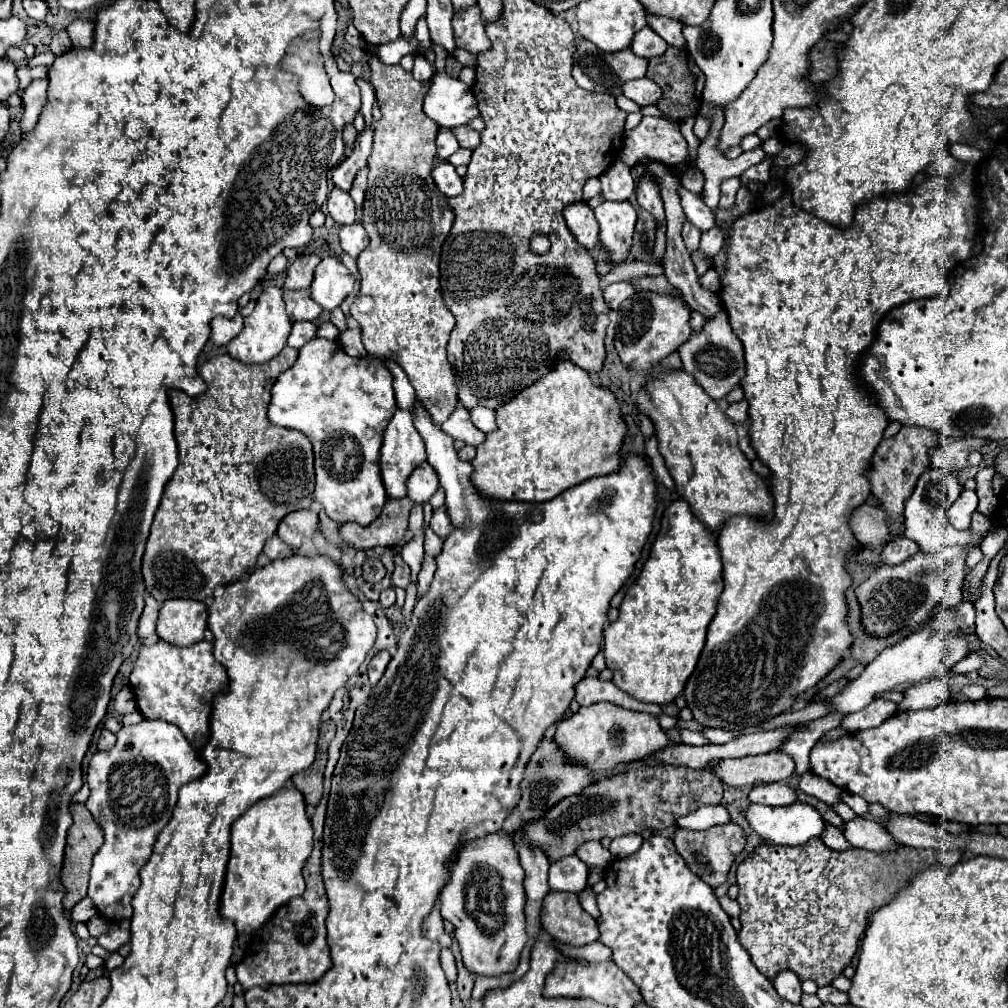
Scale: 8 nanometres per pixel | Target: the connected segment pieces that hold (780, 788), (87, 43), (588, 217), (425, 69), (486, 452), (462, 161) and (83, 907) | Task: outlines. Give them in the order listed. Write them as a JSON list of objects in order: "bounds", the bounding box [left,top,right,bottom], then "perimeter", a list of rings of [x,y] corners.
[{"bounds":[750,782,796,806],"perimeter":[[[784,782],[758,784],[750,790],[750,802],[766,806],[790,806],[796,802],[796,790]]]},{"bounds":[68,20,94,48],"perimeter":[[[74,20],[68,28],[74,48],[90,48],[94,44],[94,24],[88,20]]]},{"bounds":[564,202,600,254],"perimeter":[[[586,202],[572,204],[564,210],[564,220],[572,236],[580,246],[584,246],[588,252],[596,254],[600,240],[598,240],[598,222],[594,218],[594,212],[586,206]]]},{"bounds":[412,56,432,80],"perimeter":[[[414,56],[414,68],[412,68],[412,74],[414,74],[414,78],[416,80],[428,80],[428,78],[432,78],[432,66],[430,66],[430,62],[424,58],[424,56]]]},{"bounds":[470,362,626,502],"perimeter":[[[560,362],[560,366],[556,366],[556,370],[552,370],[548,376],[540,378],[536,384],[524,388],[516,398],[512,398],[512,402],[500,406],[500,410],[496,410],[496,424],[498,424],[498,430],[496,432],[490,432],[486,434],[486,440],[476,448],[476,456],[474,460],[470,462],[474,466],[474,472],[472,472],[472,484],[476,488],[476,492],[480,496],[486,496],[486,498],[496,498],[496,500],[520,500],[520,502],[548,502],[552,498],[556,498],[558,494],[562,494],[564,490],[588,480],[588,478],[594,478],[594,476],[606,476],[606,474],[612,474],[620,468],[620,446],[622,446],[622,440],[624,440],[624,434],[626,434],[626,424],[620,416],[620,406],[614,398],[612,392],[600,388],[600,386],[594,386],[594,382],[590,380],[590,376],[578,368],[576,364],[572,362]]]},{"bounds":[448,148,472,166],"perimeter":[[[458,148],[458,152],[454,152],[454,154],[448,158],[448,162],[450,162],[452,166],[468,166],[470,156],[472,156],[470,150],[466,150],[466,148]]]},{"bounds":[72,898,96,922],"perimeter":[[[84,898],[80,904],[72,908],[72,920],[74,922],[88,922],[92,916],[96,916],[96,906],[92,904],[90,898]]]}]

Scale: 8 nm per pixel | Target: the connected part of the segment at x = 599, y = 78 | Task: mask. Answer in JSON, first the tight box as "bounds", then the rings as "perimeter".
{"bounds":[572,38,646,98],"perimeter":[[[578,38],[578,50],[574,52],[574,70],[572,76],[582,90],[612,94],[618,98],[622,94],[622,84],[640,76],[646,76],[646,60],[634,56],[632,50],[620,50],[616,54],[602,54],[592,42]]]}

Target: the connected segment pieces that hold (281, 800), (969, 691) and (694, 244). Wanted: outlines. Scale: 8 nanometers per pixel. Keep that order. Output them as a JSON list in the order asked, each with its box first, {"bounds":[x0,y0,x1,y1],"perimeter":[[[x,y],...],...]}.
[{"bounds":[220,786,312,934],"perimeter":[[[294,786],[260,800],[232,824],[230,862],[226,868],[220,914],[234,920],[238,934],[258,930],[274,910],[290,898],[304,894],[302,866],[312,852],[312,836],[304,796]]]},{"bounds":[960,684,986,700],"perimeter":[[[976,684],[964,686],[960,692],[962,692],[962,696],[968,698],[968,700],[982,700],[982,698],[986,698],[986,688],[984,688],[984,686],[976,686]]]},{"bounds":[682,222,702,252],"perimeter":[[[690,222],[684,224],[682,238],[684,238],[684,244],[686,244],[688,252],[698,252],[700,250],[700,236],[702,236],[702,232],[696,226],[692,226]]]}]

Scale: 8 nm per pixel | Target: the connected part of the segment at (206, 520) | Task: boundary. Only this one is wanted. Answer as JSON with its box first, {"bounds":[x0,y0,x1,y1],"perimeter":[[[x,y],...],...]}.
{"bounds":[142,346,314,604],"perimeter":[[[286,346],[276,358],[272,358],[266,364],[244,364],[244,362],[236,362],[230,354],[220,354],[210,358],[208,362],[204,362],[198,368],[198,374],[202,376],[202,380],[208,384],[208,390],[200,396],[188,396],[182,390],[168,390],[168,398],[170,398],[170,406],[174,412],[174,436],[178,442],[178,452],[180,452],[180,464],[178,470],[174,472],[174,476],[170,478],[170,482],[166,484],[162,502],[156,510],[154,522],[152,522],[152,530],[146,542],[146,554],[144,554],[144,562],[142,562],[142,574],[144,574],[144,584],[146,584],[146,592],[152,594],[160,604],[170,600],[170,598],[192,598],[192,600],[204,600],[208,596],[212,596],[216,586],[226,586],[234,580],[238,580],[244,572],[252,570],[256,566],[256,558],[264,548],[264,542],[268,538],[272,538],[276,534],[276,526],[278,522],[294,510],[302,510],[302,508],[310,508],[312,500],[314,500],[314,450],[312,450],[312,442],[308,436],[298,434],[296,430],[288,430],[282,426],[272,426],[272,422],[268,422],[268,400],[270,400],[270,388],[276,382],[278,374],[282,374],[284,370],[288,370],[290,366],[296,364],[298,358],[298,350]]]}

